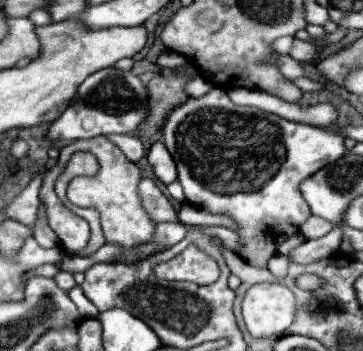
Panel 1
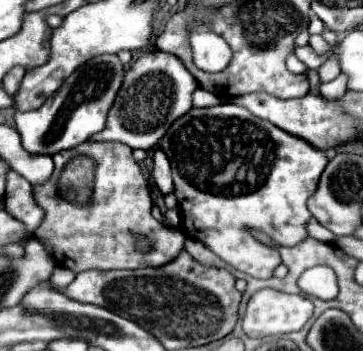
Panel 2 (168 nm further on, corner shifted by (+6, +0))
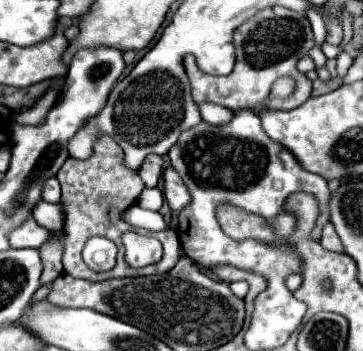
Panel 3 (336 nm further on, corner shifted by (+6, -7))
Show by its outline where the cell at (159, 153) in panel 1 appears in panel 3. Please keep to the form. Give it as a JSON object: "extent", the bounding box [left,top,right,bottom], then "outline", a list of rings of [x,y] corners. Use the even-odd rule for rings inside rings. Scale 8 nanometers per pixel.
{"extent":[163,166,189,212],"outline":[[[167,166],[165,172],[163,172],[163,182],[165,182],[163,194],[165,194],[169,208],[173,212],[179,212],[189,202],[189,192],[187,192],[181,176],[171,166]]]}

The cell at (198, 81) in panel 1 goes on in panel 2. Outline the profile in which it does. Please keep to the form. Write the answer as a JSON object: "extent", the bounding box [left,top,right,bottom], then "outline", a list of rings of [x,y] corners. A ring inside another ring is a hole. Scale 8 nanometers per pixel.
{"extent":[193,87,225,107],"outline":[[[201,87],[193,93],[193,107],[215,107],[221,103],[225,103],[221,97],[217,97],[217,95],[201,89]]]}

